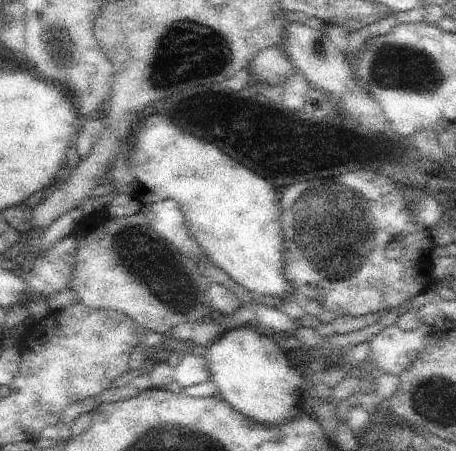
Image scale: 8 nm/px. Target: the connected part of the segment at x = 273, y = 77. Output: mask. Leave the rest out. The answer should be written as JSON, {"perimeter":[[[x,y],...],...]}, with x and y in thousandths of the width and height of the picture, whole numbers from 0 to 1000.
{"perimeter":[[[590,104],[561,122],[553,135],[555,180],[623,188],[625,180],[649,157],[632,115],[607,104]]]}

